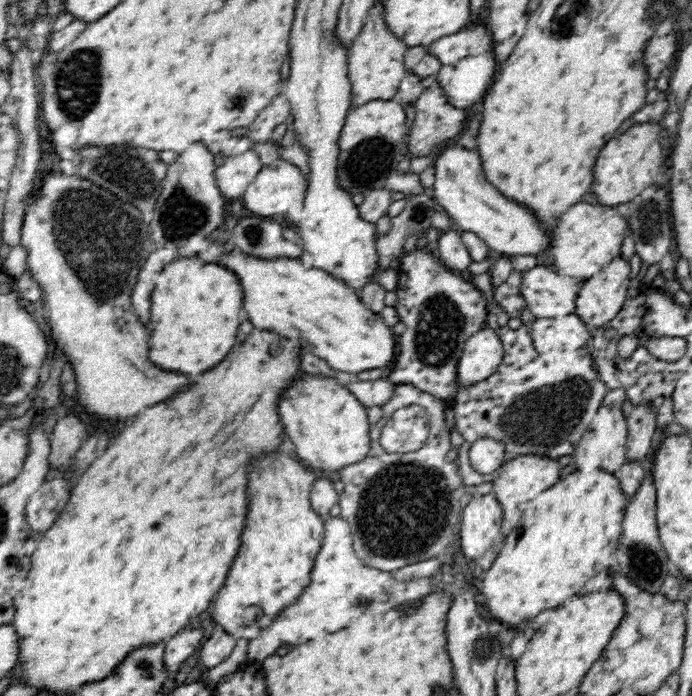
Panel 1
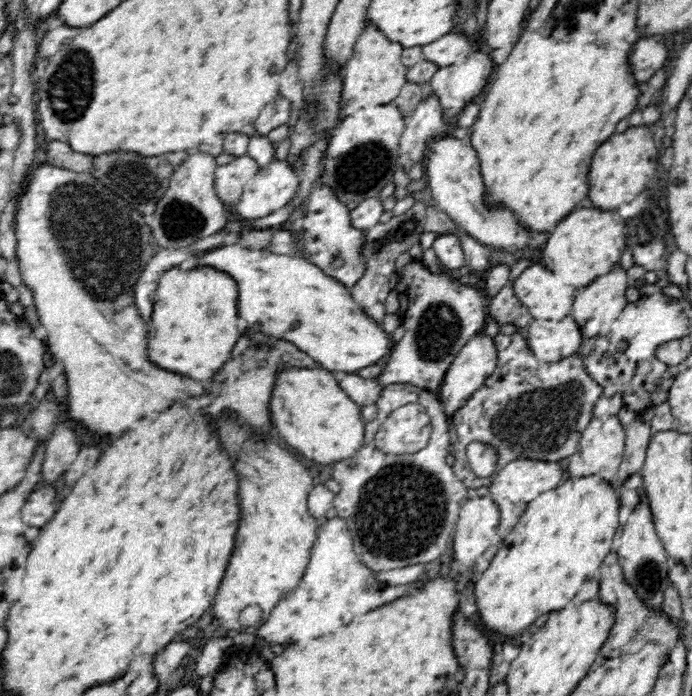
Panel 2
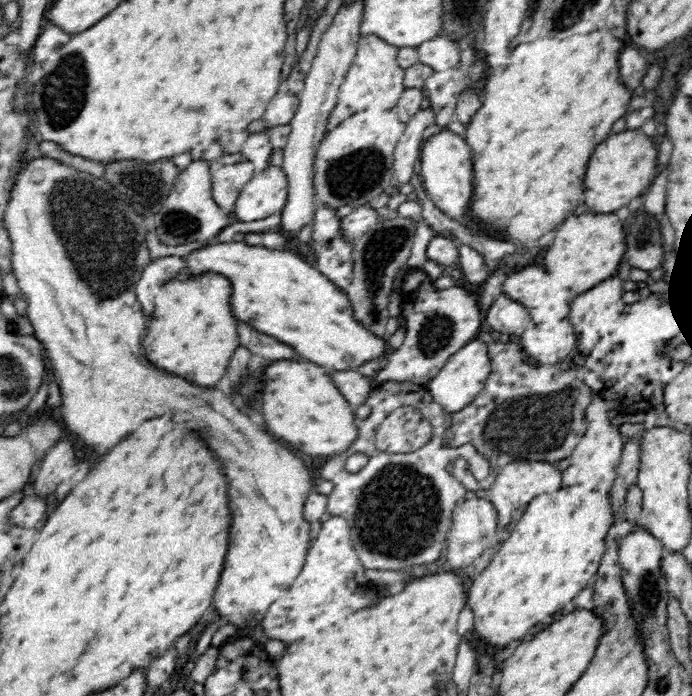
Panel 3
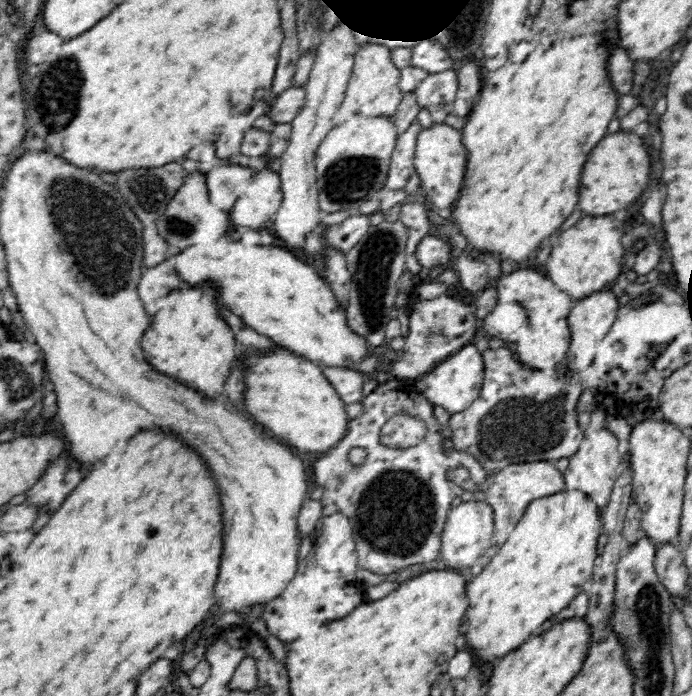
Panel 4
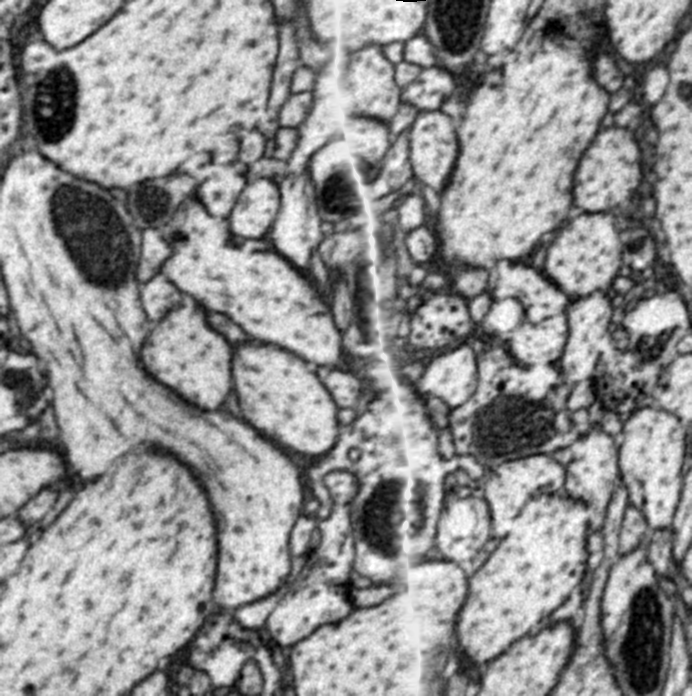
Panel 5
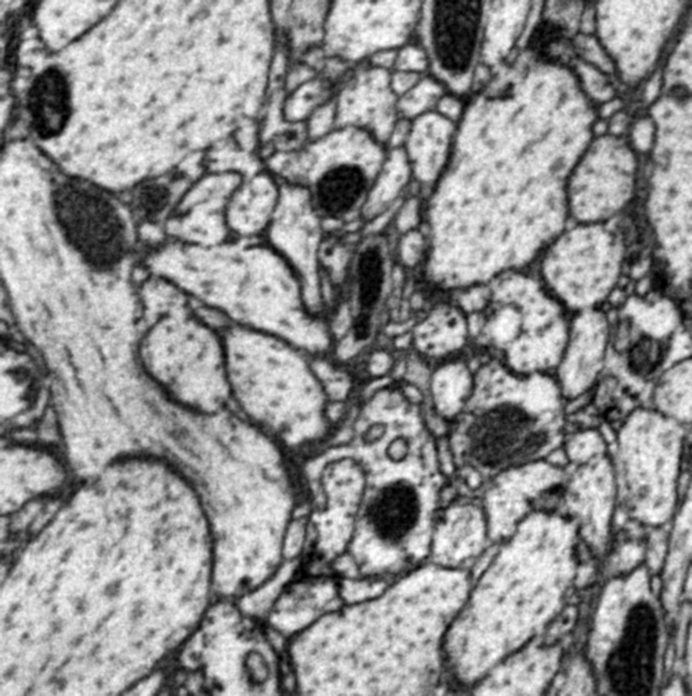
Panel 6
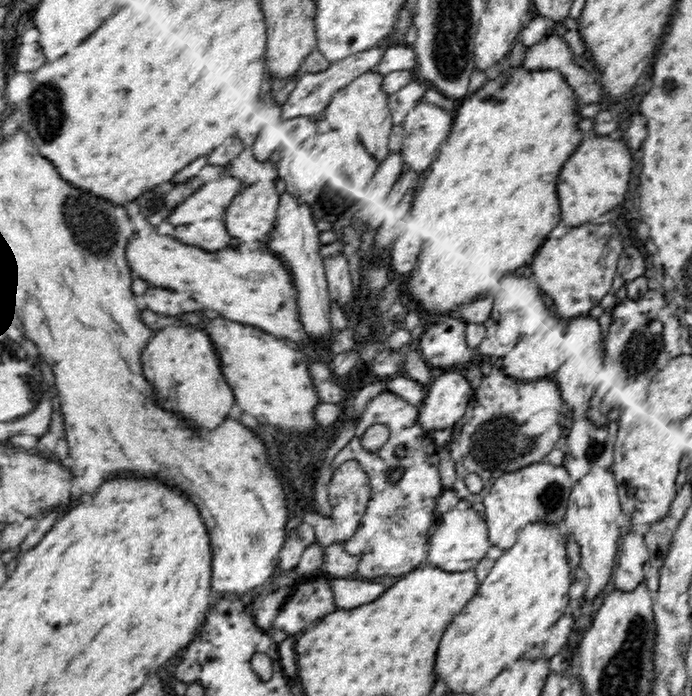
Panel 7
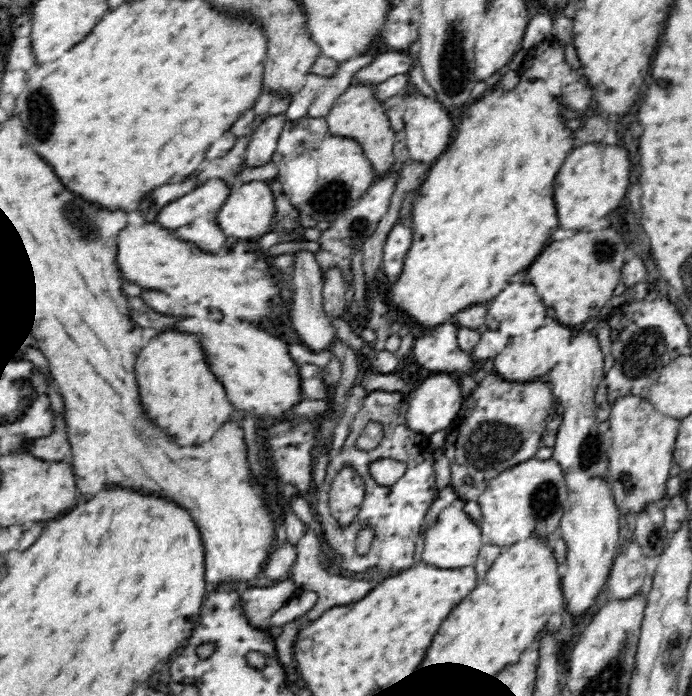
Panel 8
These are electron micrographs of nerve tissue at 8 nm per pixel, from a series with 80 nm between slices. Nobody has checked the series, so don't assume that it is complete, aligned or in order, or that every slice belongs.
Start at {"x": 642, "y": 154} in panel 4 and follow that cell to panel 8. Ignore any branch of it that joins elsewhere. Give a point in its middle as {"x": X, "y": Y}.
{"x": 595, "y": 178}

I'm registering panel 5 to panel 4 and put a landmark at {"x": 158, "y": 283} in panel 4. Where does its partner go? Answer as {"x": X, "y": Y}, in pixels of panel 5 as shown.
{"x": 159, "y": 289}

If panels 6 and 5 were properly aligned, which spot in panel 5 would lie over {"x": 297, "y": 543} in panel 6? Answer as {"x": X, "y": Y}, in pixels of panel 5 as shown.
{"x": 298, "y": 549}

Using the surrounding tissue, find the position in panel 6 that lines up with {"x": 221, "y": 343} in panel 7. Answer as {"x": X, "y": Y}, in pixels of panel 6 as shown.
{"x": 218, "y": 340}

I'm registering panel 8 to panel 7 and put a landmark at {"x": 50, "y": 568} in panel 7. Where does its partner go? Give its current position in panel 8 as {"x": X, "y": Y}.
{"x": 47, "y": 565}

